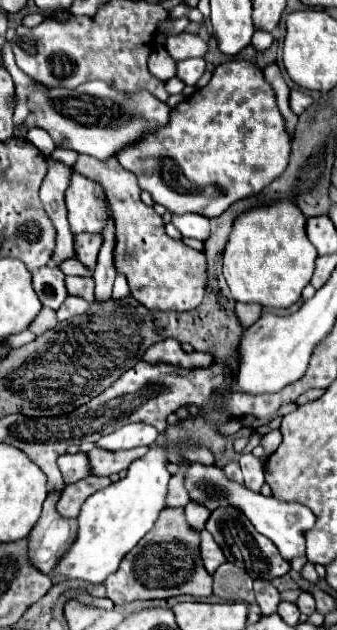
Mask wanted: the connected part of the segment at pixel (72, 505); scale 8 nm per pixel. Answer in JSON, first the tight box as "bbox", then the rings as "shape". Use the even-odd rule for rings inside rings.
{"bbox":[58,476,112,518],"shape":[[[88,476],[78,484],[70,484],[66,486],[66,492],[62,494],[60,502],[58,502],[58,512],[64,518],[78,518],[80,514],[80,506],[84,504],[84,500],[88,496],[92,496],[96,490],[106,488],[108,484],[112,484],[110,478],[98,478],[98,476]]]}

